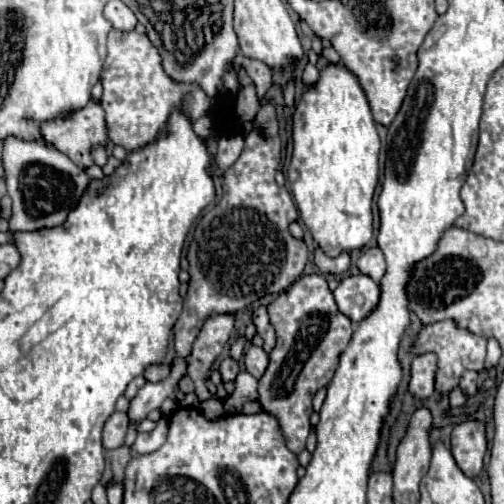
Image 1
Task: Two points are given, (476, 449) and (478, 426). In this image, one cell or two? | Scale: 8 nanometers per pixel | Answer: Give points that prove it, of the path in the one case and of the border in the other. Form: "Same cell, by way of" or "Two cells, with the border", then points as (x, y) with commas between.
Same cell, by way of (478, 438)

